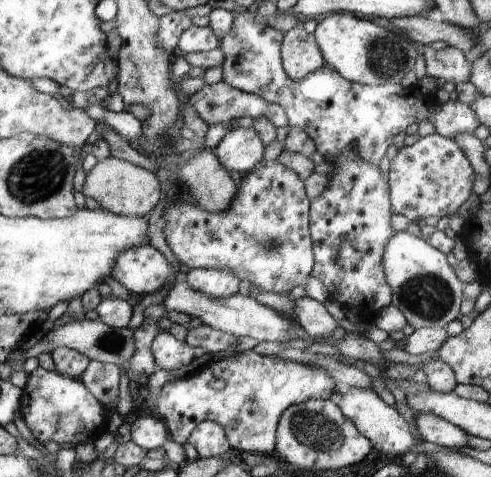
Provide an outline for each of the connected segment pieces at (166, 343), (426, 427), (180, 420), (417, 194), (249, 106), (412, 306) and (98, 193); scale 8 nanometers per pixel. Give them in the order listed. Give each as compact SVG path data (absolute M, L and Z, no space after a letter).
M160 331L151 342L151 353L155 360L158 369L167 370L172 372L176 368L180 368L182 365L190 364L194 357L194 346L189 345L186 342L177 340L171 333L167 331Z
M418 413L416 428L426 442L434 442L441 447L460 448L467 444L467 434L455 424L434 413Z
M252 350L210 361L196 371L192 376L184 375L173 382L164 383L155 400L154 409L148 408L152 415L157 414L156 417L165 422L168 437L183 446L198 424L211 420L225 428L233 452L252 452L261 456L272 456L277 442L277 424L288 408L308 399L334 399L335 388L338 388L327 370L316 364L285 360L278 355L259 355Z
M436 131L420 137L414 144L404 145L390 161L388 179L394 212L403 214L411 222L427 216L449 216L473 193L475 177L471 161L454 139Z
M224 81L209 85L204 84L201 90L198 90L195 94L191 94L184 102L186 104L189 103L198 112L198 116L204 122L207 122L209 126L212 126L212 124L226 123L240 116L250 116L254 120L262 115L270 119L274 123L274 126L279 127L289 124L289 117L280 105L266 102L261 96L240 92L240 90L232 88Z
M406 230L395 233L385 248L383 267L393 289L393 305L402 312L403 323L415 329L441 329L460 318L460 303L466 284L456 276L446 253L432 247L428 240L412 236Z
M112 156L98 161L97 165L86 173L81 192L91 204L96 204L102 209L108 209L119 215L146 216L162 200L160 182L153 172Z

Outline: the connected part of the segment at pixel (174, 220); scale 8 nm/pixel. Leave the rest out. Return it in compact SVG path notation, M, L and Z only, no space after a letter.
M268 161L254 172L242 175L235 197L225 211L206 211L200 206L191 206L176 199L167 200L163 215L159 220L160 229L165 234L168 246L181 263L203 269L229 269L239 281L246 280L260 290L282 294L303 284L316 266L316 252L312 252L312 239L308 232L308 208L310 200L304 192L304 184L299 174L276 161Z

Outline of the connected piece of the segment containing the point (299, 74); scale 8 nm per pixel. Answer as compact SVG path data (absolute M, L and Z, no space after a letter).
M302 24L285 32L281 56L288 75L294 80L304 79L326 66L325 57L314 33L308 33Z

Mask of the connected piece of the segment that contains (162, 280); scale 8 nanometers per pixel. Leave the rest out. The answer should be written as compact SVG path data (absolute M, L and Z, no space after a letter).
M150 244L131 248L117 257L117 264L112 277L117 280L119 286L124 286L128 292L138 297L145 297L161 288L172 288L179 277L174 276L174 270L164 253L158 251Z

